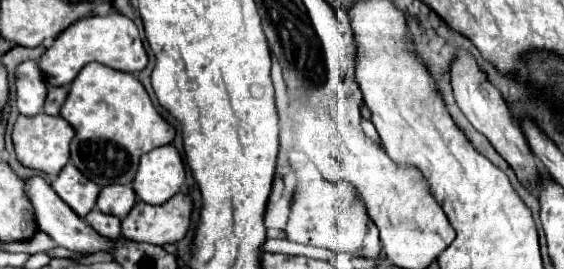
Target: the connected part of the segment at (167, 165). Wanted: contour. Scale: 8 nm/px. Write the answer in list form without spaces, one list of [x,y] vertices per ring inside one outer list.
[[[172,144],[154,148],[142,156],[138,172],[132,180],[132,190],[136,196],[152,206],[170,200],[184,184],[186,170],[180,154]]]

